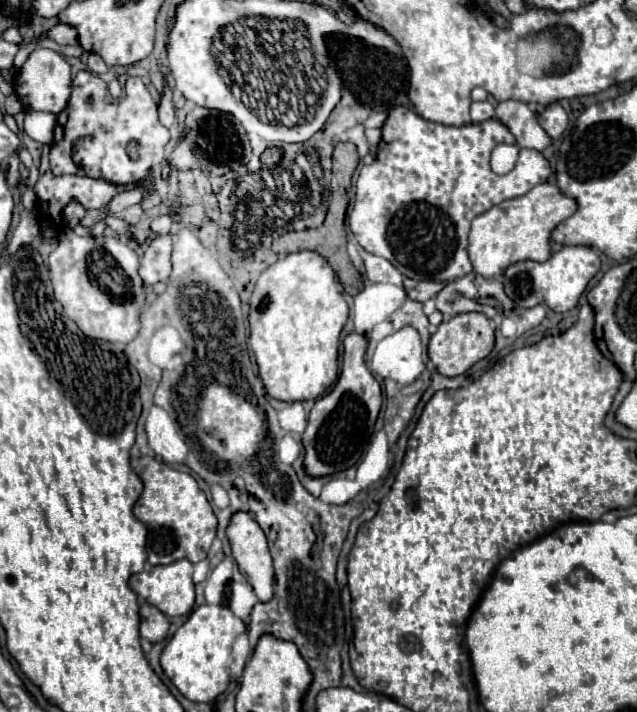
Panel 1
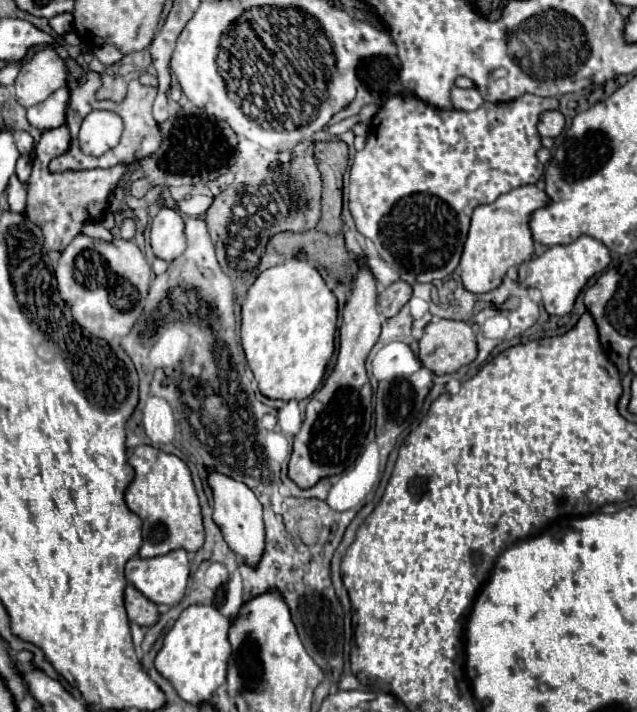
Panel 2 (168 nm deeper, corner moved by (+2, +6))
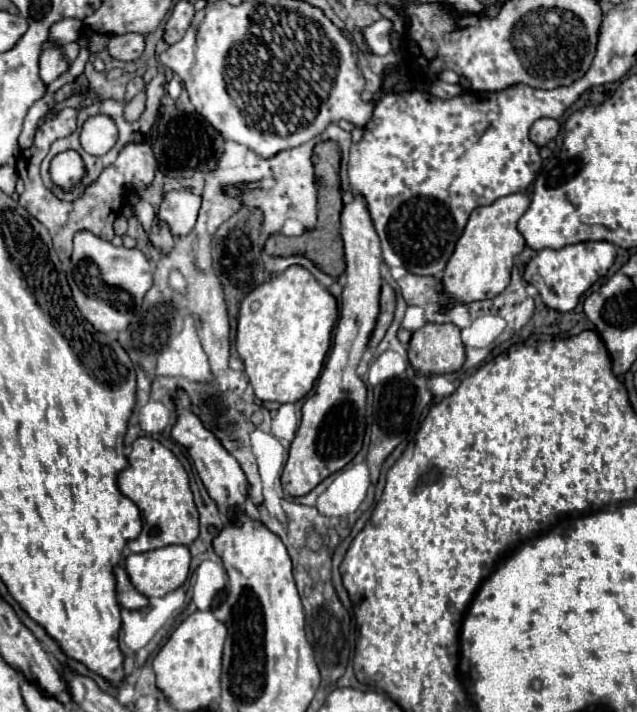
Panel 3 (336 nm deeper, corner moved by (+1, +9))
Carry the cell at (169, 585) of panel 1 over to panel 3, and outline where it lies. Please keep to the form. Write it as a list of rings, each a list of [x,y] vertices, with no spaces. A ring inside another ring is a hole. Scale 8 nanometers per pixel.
[[[164,546],[142,554],[130,554],[124,568],[138,592],[148,598],[164,596],[186,582],[190,550],[188,546]]]

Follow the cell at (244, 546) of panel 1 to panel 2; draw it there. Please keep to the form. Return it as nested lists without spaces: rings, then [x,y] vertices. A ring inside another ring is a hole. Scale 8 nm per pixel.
[[[209,473],[209,485],[213,487],[215,503],[213,503],[213,521],[221,529],[229,549],[241,557],[241,561],[249,567],[257,567],[257,563],[265,555],[265,527],[263,527],[263,509],[253,491],[231,477]]]

